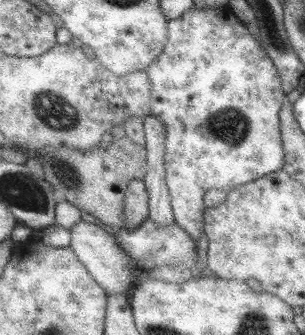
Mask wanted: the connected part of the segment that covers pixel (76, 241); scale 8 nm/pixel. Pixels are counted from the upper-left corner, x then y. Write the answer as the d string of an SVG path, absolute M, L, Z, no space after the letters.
M82 220L74 224L70 231L69 247L74 251L76 258L84 265L88 274L98 283L100 288L108 294L126 294L131 290L136 280L135 272L129 265L129 254L122 250L110 234L96 224L90 224Z

